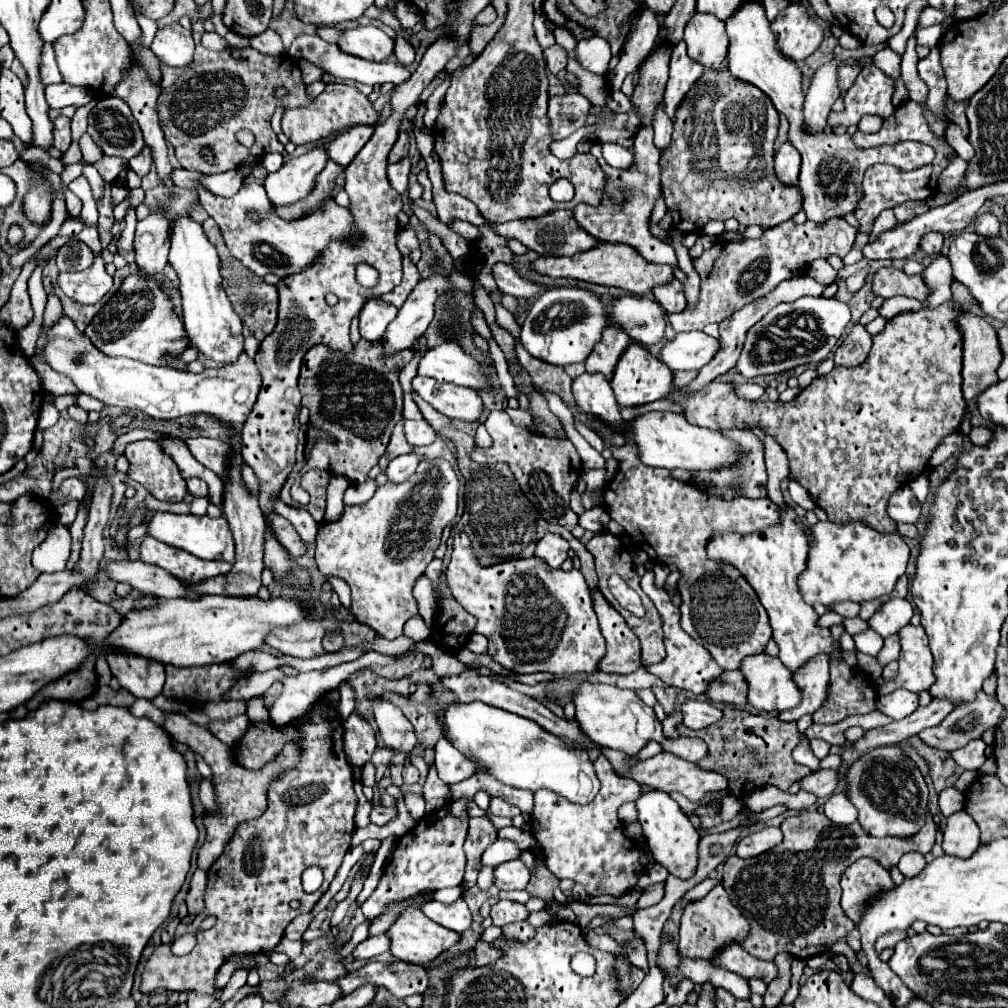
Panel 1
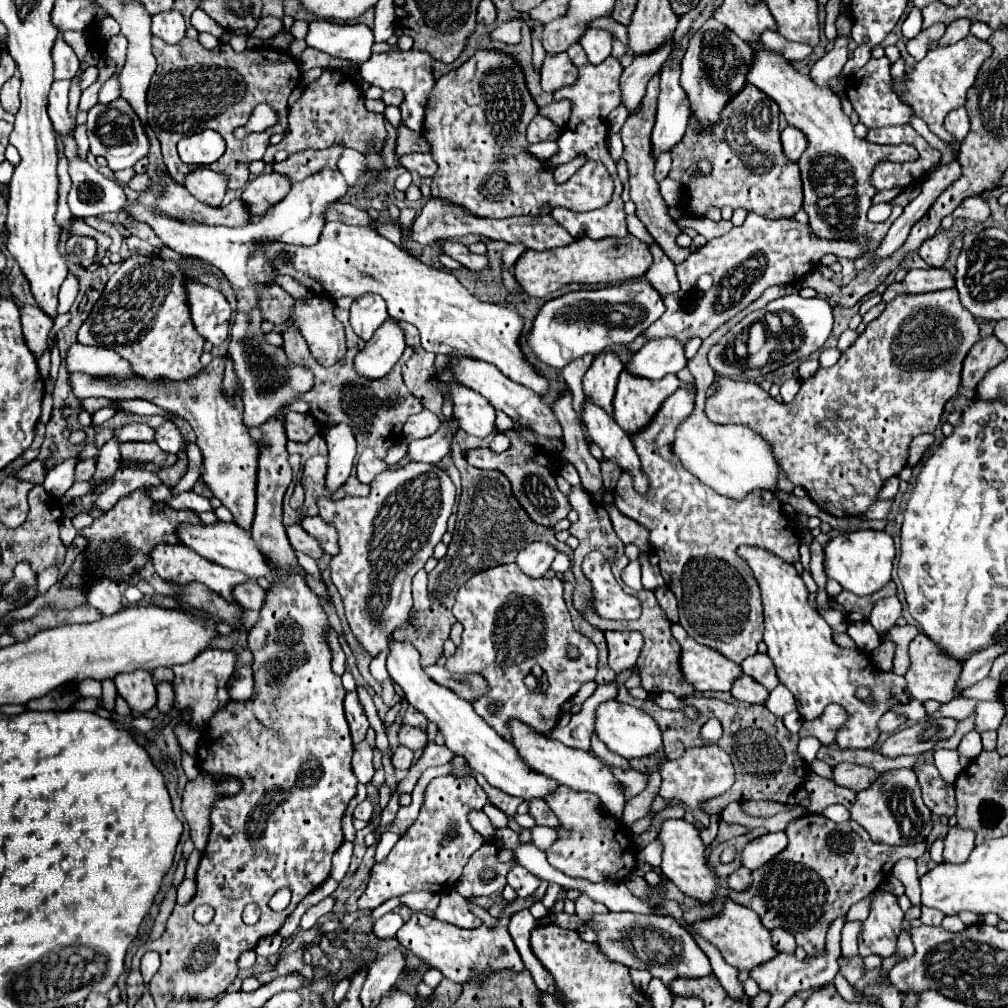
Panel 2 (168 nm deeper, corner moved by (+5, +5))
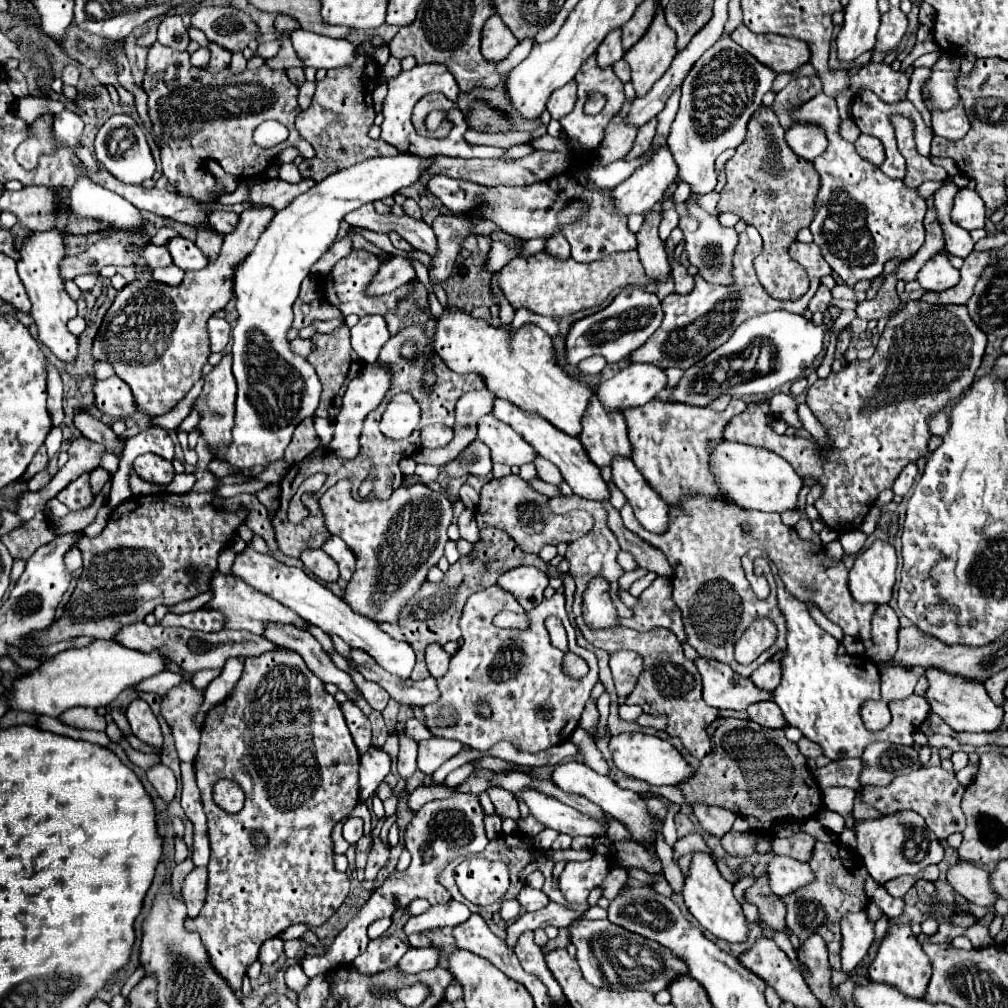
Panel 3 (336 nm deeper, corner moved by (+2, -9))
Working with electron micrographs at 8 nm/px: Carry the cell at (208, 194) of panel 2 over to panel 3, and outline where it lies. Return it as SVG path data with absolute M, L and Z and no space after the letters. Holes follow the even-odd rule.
M212 209L210 215L208 215L208 223L216 231L230 233L236 227L236 223L238 223L238 215L234 211L228 211L228 209Z

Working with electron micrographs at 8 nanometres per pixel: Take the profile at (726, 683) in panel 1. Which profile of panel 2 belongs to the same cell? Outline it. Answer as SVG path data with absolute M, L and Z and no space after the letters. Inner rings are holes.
M743 675L741 681L737 681L737 685L733 685L731 689L731 695L737 699L737 701L743 701L743 703L751 703L751 705L763 705L769 697L769 691L759 685L757 681L753 681L751 677Z

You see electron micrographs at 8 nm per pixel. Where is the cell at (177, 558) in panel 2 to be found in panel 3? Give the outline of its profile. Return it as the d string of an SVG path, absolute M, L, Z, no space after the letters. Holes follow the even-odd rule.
M216 573L212 575L212 583L210 583L210 593L212 593L212 601L208 601L202 609L216 609L224 615L226 629L246 629L250 633L262 635L264 625L270 621L276 623L292 623L296 627L306 627L304 619L300 619L294 611L290 611L288 607L276 603L272 597L262 595L260 591L248 587L242 579L236 579L234 575L224 575L224 573Z

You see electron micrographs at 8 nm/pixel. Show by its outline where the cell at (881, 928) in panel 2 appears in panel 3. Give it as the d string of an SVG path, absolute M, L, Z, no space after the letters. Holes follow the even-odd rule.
M890 923L888 925L888 933L884 937L884 941L880 943L878 955L876 959L870 963L868 967L868 977L872 981L880 981L880 983L888 983L892 987L896 987L898 991L902 991L904 995L910 997L922 997L926 991L926 985L930 981L930 973L932 973L932 965L928 955L922 951L920 943L916 941L916 937L912 935L910 925L902 925L902 923Z

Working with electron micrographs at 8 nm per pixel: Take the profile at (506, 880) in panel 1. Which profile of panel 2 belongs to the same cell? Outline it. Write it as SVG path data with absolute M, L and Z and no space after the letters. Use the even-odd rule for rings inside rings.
M515 865L507 875L507 883L515 889L517 897L529 897L537 891L537 887L541 885L541 879L533 877L525 867Z

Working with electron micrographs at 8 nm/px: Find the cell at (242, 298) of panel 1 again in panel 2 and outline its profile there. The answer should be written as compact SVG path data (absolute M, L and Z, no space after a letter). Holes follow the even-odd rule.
M271 285L261 295L261 309L265 319L273 325L283 325L293 313L293 297L279 285Z

